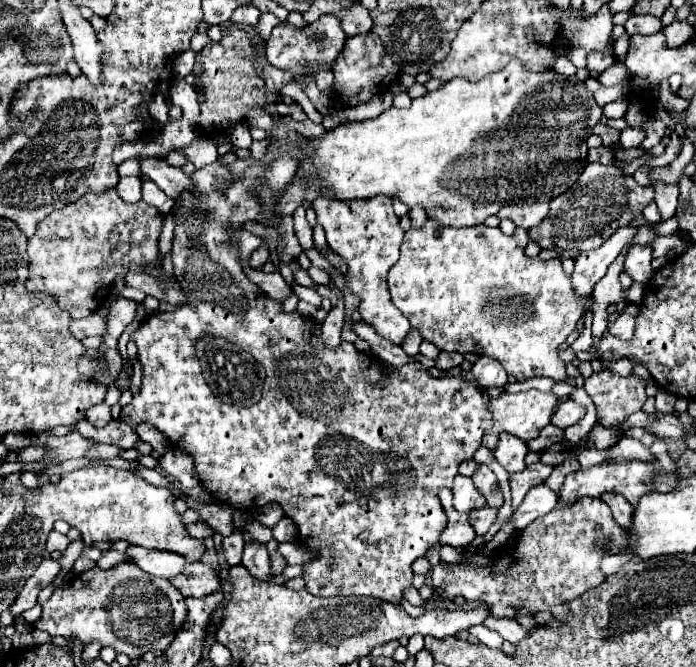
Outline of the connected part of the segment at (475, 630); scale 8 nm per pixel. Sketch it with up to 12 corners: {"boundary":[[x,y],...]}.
{"boundary":[[471,626],[479,642],[493,650],[501,650],[503,638],[487,626]]}

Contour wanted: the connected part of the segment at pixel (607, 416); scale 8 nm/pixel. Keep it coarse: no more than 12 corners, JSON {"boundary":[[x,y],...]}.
{"boundary":[[593,372],[585,390],[597,422],[621,428],[643,408],[645,380]]}

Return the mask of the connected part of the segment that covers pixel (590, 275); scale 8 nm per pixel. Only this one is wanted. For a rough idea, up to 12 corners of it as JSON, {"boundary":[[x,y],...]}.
{"boundary":[[619,228],[599,248],[581,252],[571,274],[573,288],[591,296],[609,264],[637,236]]}

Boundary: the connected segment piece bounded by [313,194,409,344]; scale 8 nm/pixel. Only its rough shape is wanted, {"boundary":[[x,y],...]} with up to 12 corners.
{"boundary":[[389,196],[317,198],[345,288],[375,332],[401,344],[409,320],[387,272],[403,228]]}

